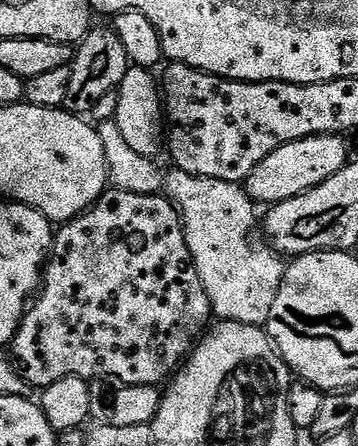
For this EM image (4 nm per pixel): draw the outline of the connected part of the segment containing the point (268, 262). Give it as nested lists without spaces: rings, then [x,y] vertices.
[[[175,168],[167,171],[164,179],[163,193],[171,198],[178,207],[184,224],[186,244],[190,248],[190,256],[194,260],[194,268],[202,280],[202,288],[206,288],[206,296],[212,305],[213,315],[224,322],[237,322],[247,326],[263,327],[270,316],[270,308],[274,308],[274,296],[284,279],[286,262],[271,246],[263,241],[251,242],[248,237],[252,229],[257,229],[257,203],[248,197],[243,185],[214,180],[213,178],[195,178]]]

